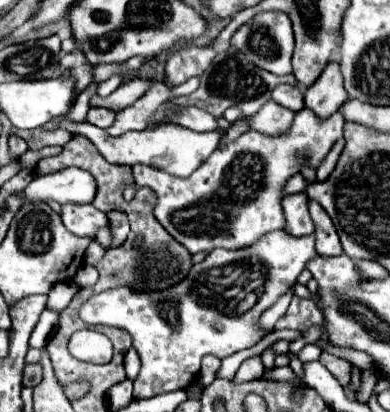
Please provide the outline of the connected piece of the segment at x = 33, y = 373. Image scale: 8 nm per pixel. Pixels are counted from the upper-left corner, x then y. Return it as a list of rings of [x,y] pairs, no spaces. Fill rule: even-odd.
[[[26,364],[22,382],[24,386],[38,386],[42,382],[42,364]]]

